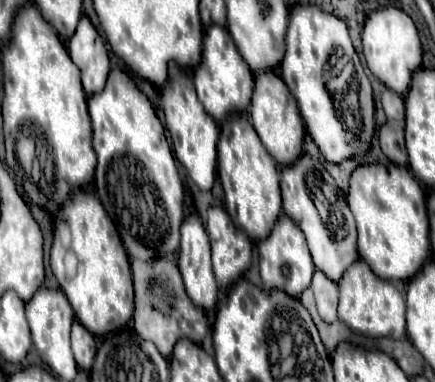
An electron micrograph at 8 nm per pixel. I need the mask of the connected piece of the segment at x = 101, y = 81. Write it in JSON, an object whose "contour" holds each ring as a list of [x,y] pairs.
{"contour":[[[83,16],[79,20],[75,34],[67,42],[67,50],[73,64],[81,72],[81,84],[85,96],[103,90],[109,74],[109,56],[105,40],[99,36],[97,28],[89,22],[89,18]]]}

